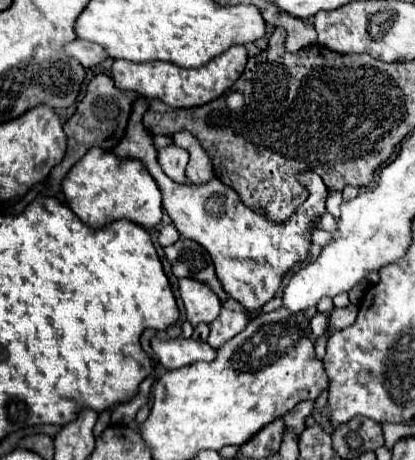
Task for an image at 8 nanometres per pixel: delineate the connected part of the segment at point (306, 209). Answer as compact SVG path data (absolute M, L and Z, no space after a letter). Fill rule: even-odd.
M138 98L132 106L132 116L128 120L128 128L124 138L112 148L112 152L120 158L138 158L152 178L158 182L158 188L162 192L162 208L168 212L172 224L180 232L182 238L192 238L198 244L202 244L212 262L216 264L216 276L224 288L224 292L240 302L248 312L260 310L268 300L274 298L278 292L282 278L286 272L294 268L294 264L304 262L310 256L310 244L312 244L312 230L316 218L320 218L326 212L326 198L328 190L314 172L302 172L298 180L308 188L310 196L308 200L294 212L294 216L286 224L274 224L272 220L264 218L262 214L252 212L246 208L240 200L238 194L222 184L218 178L196 186L196 184L176 184L170 180L164 170L160 168L156 154L154 154L154 144L152 144L152 134L146 132L142 126L142 116L146 112L146 100ZM212 194L220 194L220 202L212 202L212 210L206 210L206 202ZM236 260L256 260L256 264L236 264ZM266 266L266 268L258 268Z

